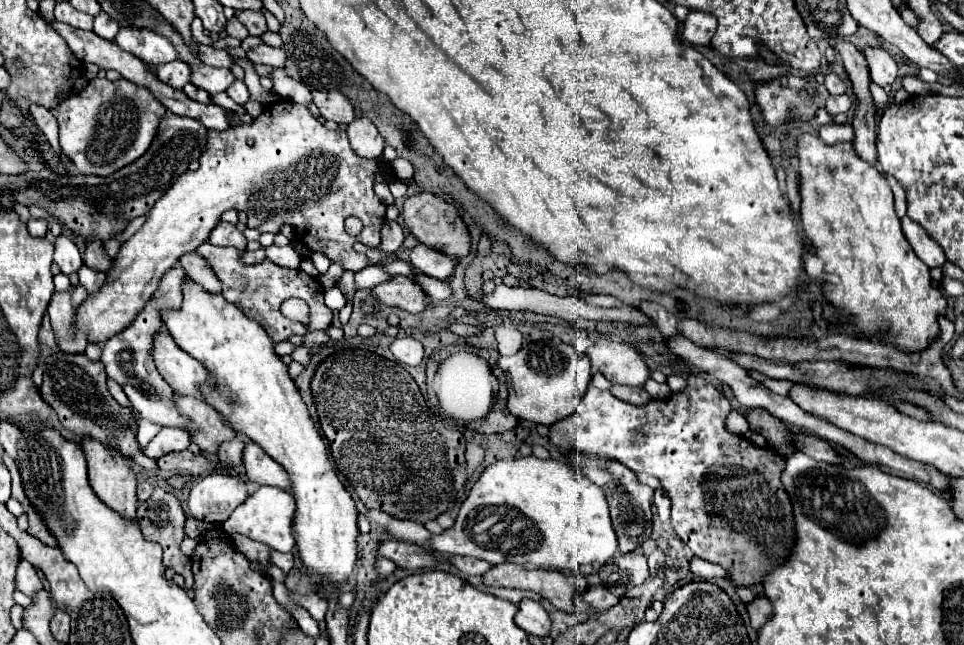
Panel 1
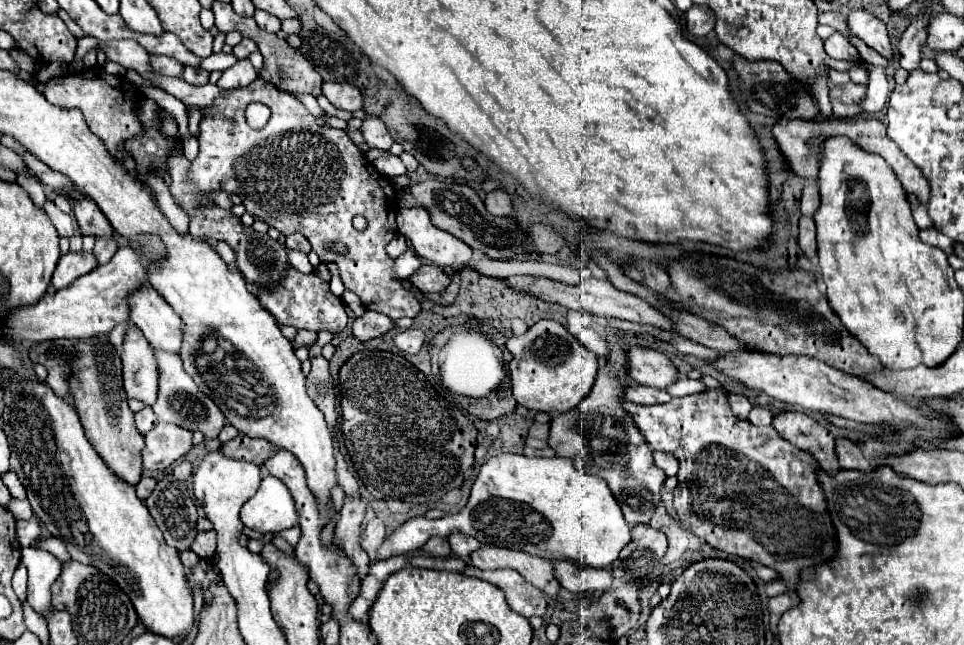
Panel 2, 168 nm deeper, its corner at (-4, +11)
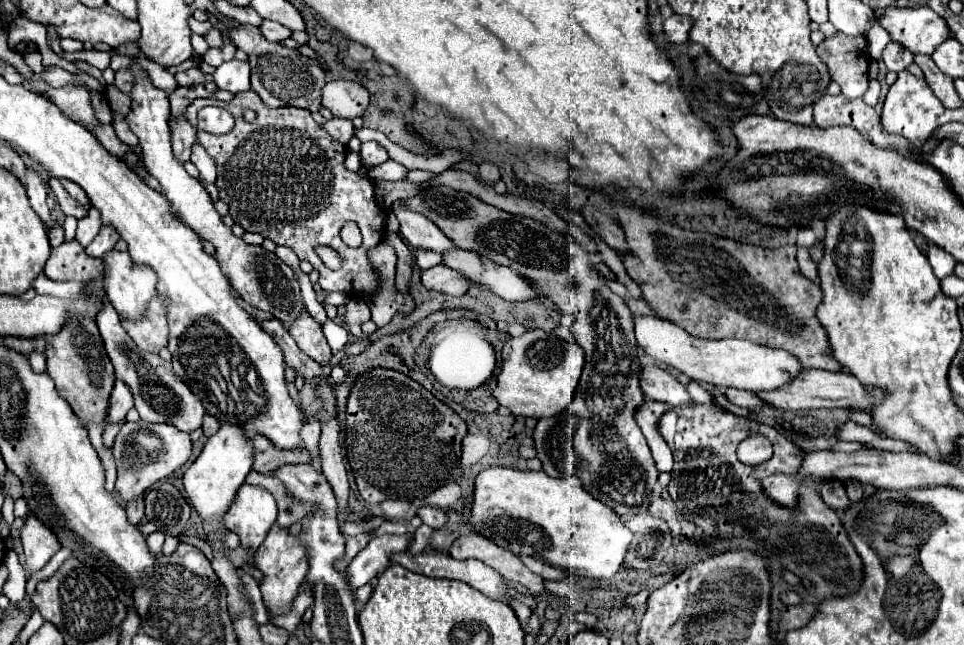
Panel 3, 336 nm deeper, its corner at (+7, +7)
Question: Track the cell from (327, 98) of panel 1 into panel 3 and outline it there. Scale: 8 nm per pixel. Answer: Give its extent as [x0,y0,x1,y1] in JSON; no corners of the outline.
[323,81,369,119]

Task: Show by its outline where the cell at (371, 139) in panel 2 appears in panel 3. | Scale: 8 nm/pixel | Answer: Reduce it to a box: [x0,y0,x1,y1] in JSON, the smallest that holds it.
[359,141,389,169]

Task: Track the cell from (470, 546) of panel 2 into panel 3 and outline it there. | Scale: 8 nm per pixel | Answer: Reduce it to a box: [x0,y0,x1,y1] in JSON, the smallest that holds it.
[417,507,447,529]

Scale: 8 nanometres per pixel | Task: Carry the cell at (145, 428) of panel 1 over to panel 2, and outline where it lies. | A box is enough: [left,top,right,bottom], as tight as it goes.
[152,351,226,439]

